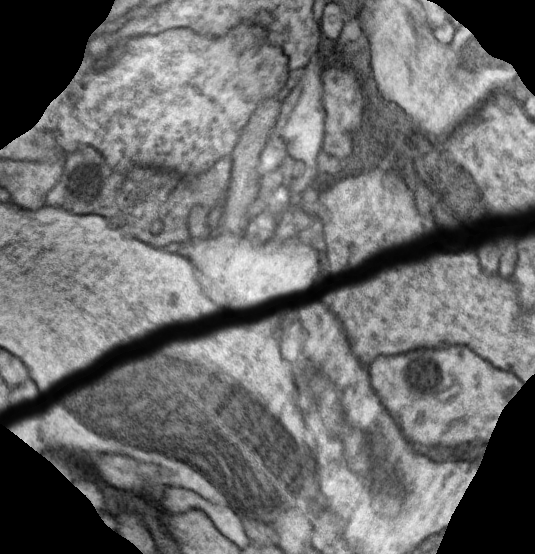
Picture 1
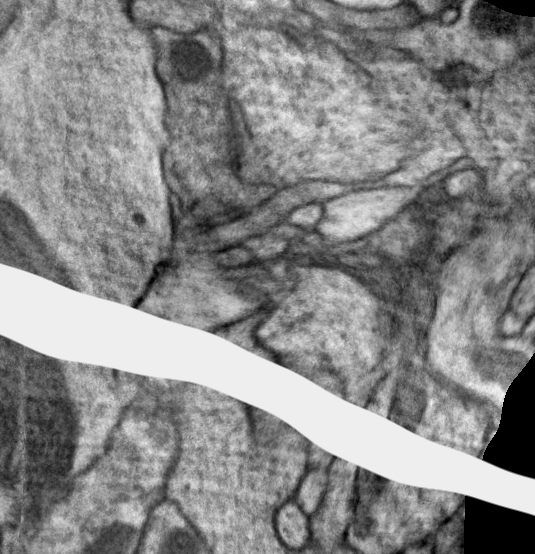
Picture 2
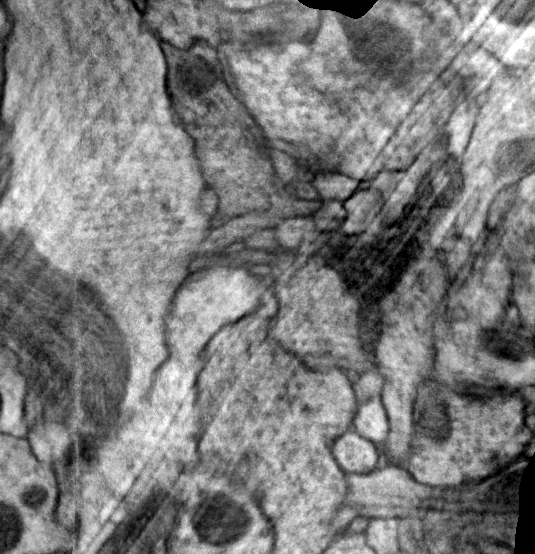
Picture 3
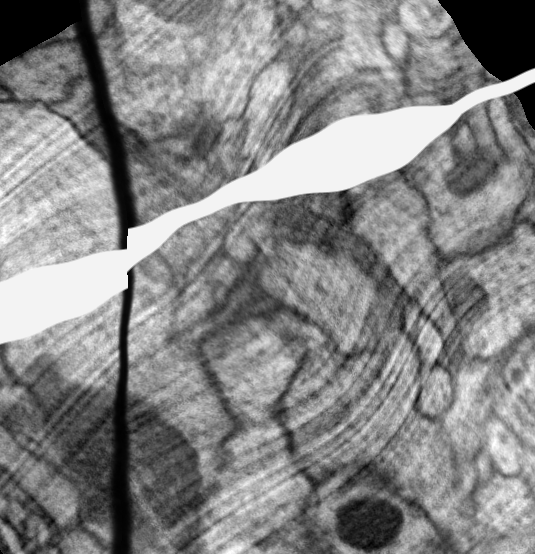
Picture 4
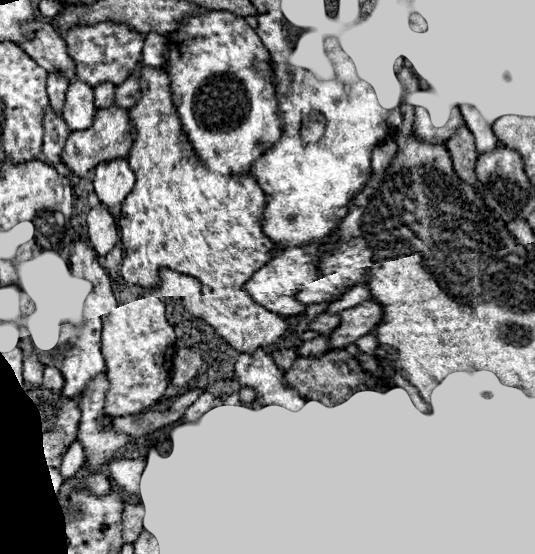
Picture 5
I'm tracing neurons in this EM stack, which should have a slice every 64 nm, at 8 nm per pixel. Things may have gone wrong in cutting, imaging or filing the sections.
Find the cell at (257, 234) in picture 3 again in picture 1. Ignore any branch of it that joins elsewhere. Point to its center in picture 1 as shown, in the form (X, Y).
(263, 227)

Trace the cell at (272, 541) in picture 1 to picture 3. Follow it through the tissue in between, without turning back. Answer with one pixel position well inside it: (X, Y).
(34, 415)

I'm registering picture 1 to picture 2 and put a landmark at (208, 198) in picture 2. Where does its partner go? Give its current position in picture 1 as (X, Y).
(192, 214)

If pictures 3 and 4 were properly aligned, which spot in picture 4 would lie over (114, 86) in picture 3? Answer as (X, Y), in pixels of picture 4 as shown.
(43, 167)

